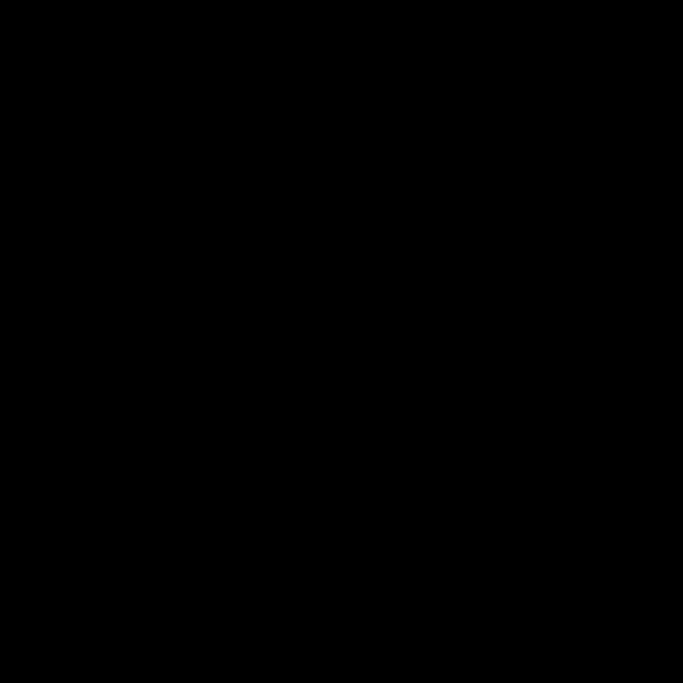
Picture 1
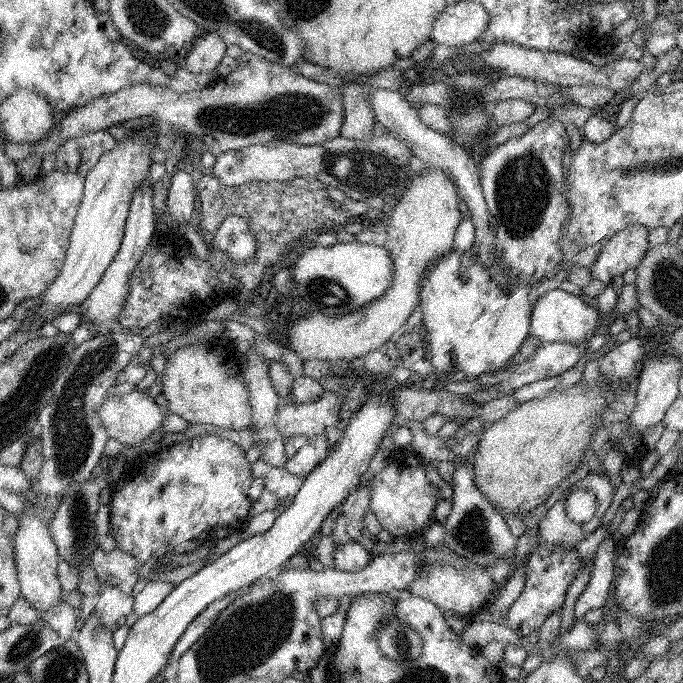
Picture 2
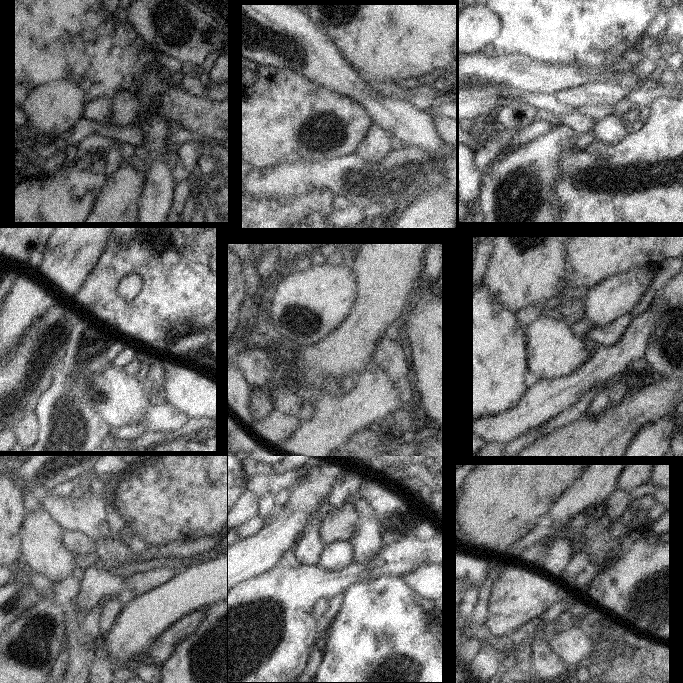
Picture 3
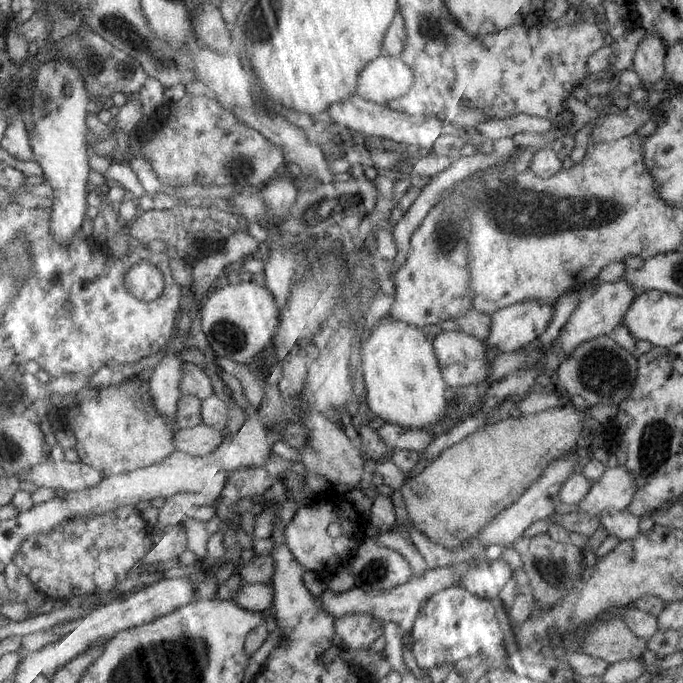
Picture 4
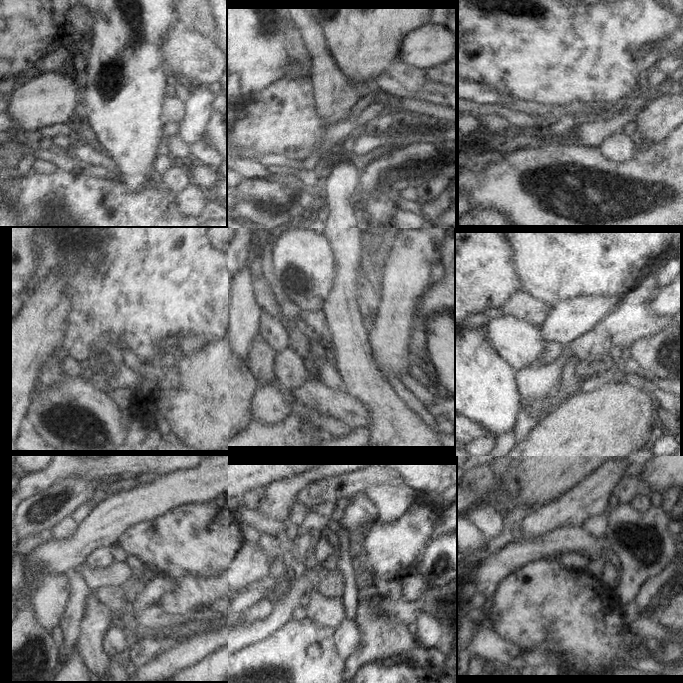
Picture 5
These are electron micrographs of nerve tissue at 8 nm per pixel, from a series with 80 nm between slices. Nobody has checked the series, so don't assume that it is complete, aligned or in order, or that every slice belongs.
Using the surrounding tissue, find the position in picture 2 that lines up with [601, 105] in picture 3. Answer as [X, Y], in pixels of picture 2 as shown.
[586, 101]

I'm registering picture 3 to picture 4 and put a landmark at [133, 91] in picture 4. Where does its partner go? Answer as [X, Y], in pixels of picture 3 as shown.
[222, 55]

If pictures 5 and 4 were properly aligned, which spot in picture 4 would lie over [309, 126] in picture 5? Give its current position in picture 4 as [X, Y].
[239, 146]

